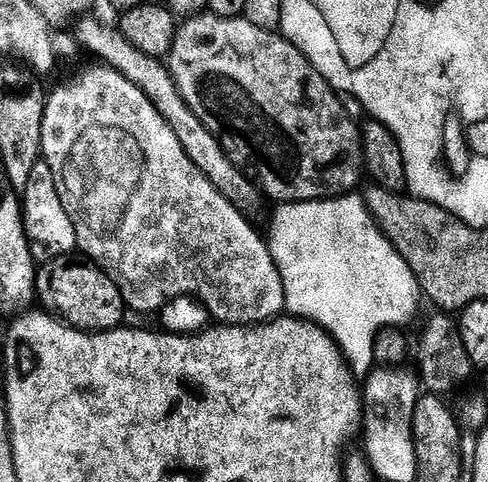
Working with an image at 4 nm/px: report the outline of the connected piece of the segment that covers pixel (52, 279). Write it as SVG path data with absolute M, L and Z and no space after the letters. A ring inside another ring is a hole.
M52 260L36 271L35 293L40 294L43 309L59 316L69 326L89 334L103 334L119 330L125 325L126 303L122 292L116 286L116 279L107 270L100 269L87 261ZM88 265L88 266L87 266Z

